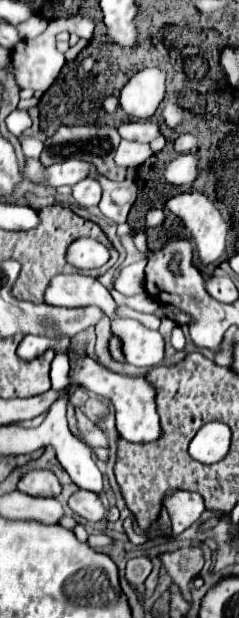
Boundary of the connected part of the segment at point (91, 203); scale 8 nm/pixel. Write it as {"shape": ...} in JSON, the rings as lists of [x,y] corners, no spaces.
{"shape":[[[85,177],[73,185],[71,195],[81,207],[95,207],[97,201],[101,199],[101,187],[95,177]]]}

